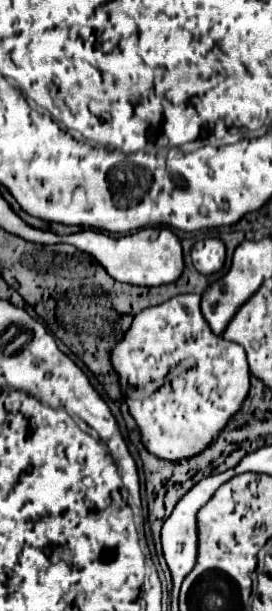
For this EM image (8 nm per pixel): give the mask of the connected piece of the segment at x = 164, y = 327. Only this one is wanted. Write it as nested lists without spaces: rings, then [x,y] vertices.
[[[198,294],[174,296],[134,316],[130,330],[112,350],[112,366],[120,374],[122,394],[142,430],[144,446],[160,458],[182,460],[202,452],[238,412],[250,386],[250,370],[242,346],[212,334],[200,312]]]

